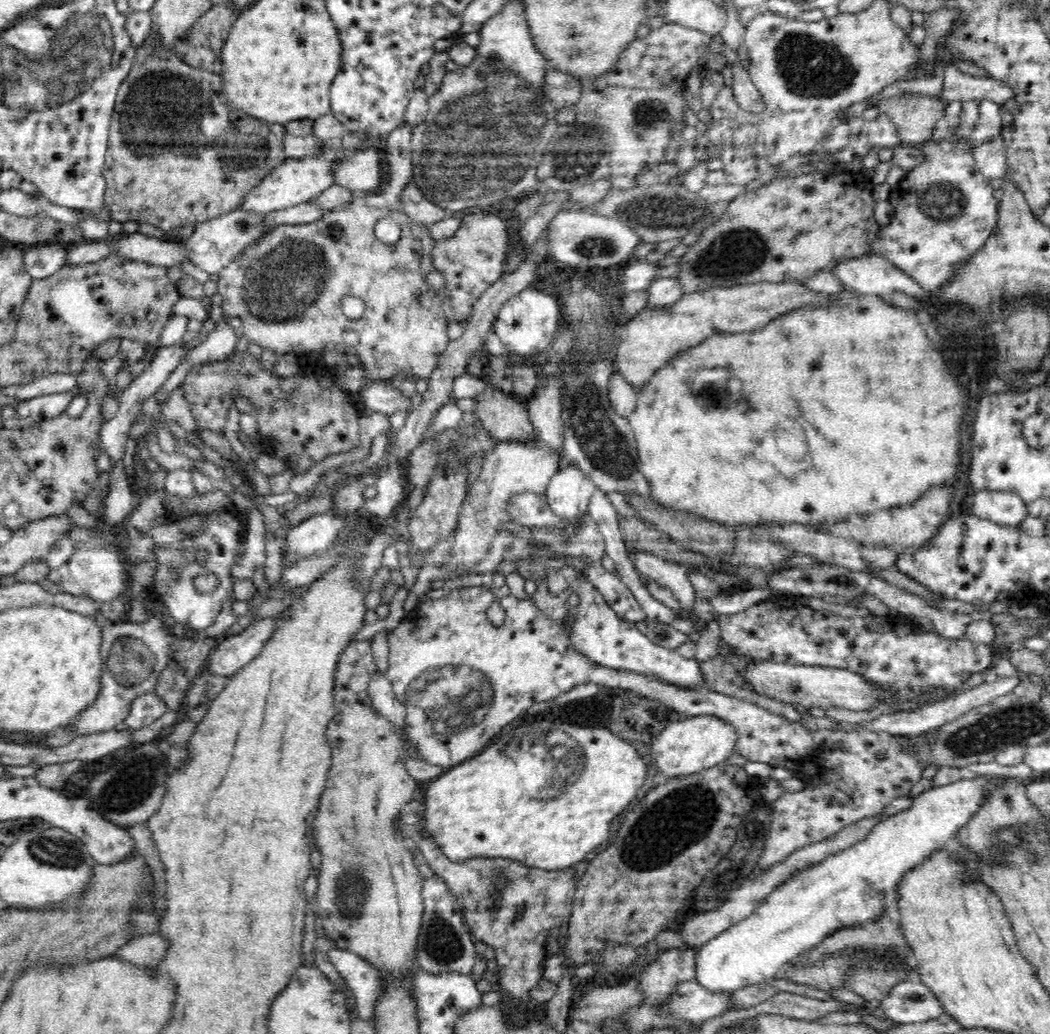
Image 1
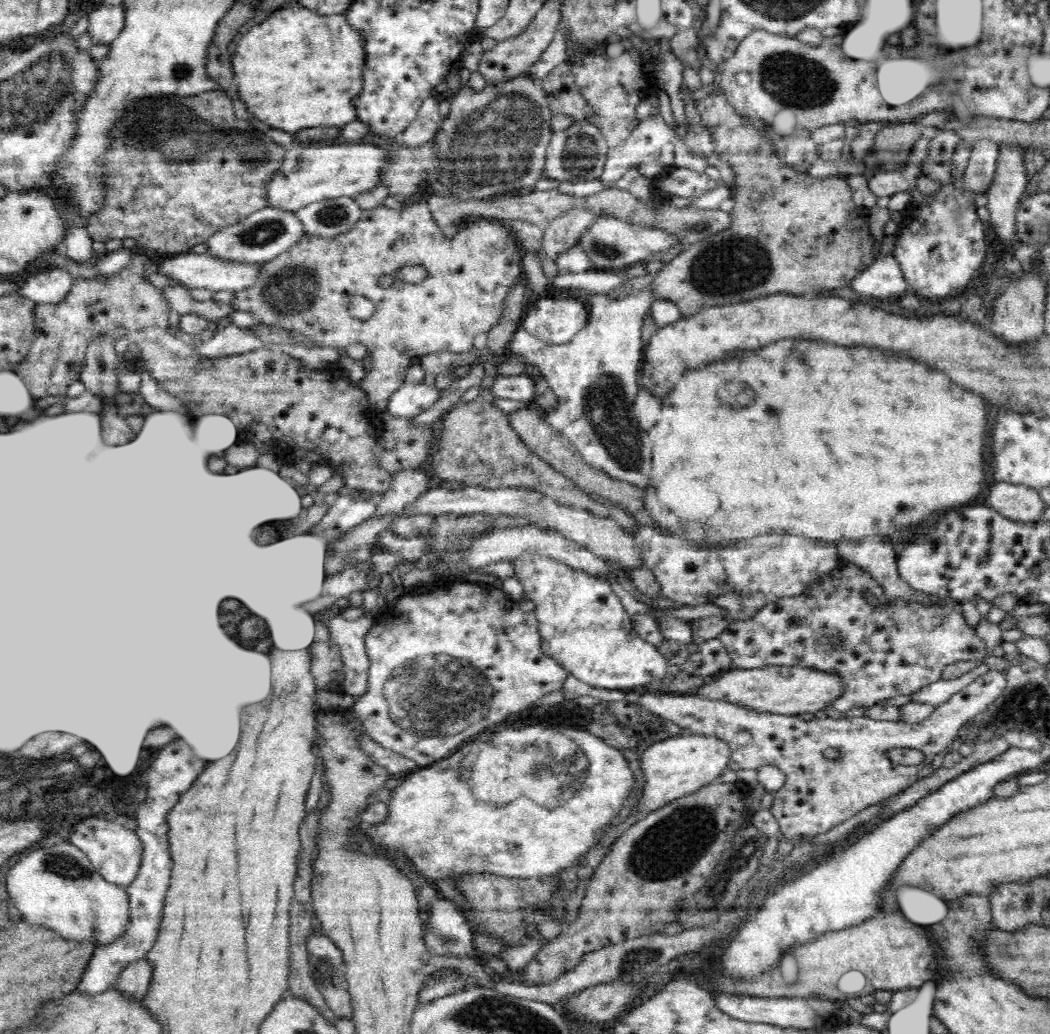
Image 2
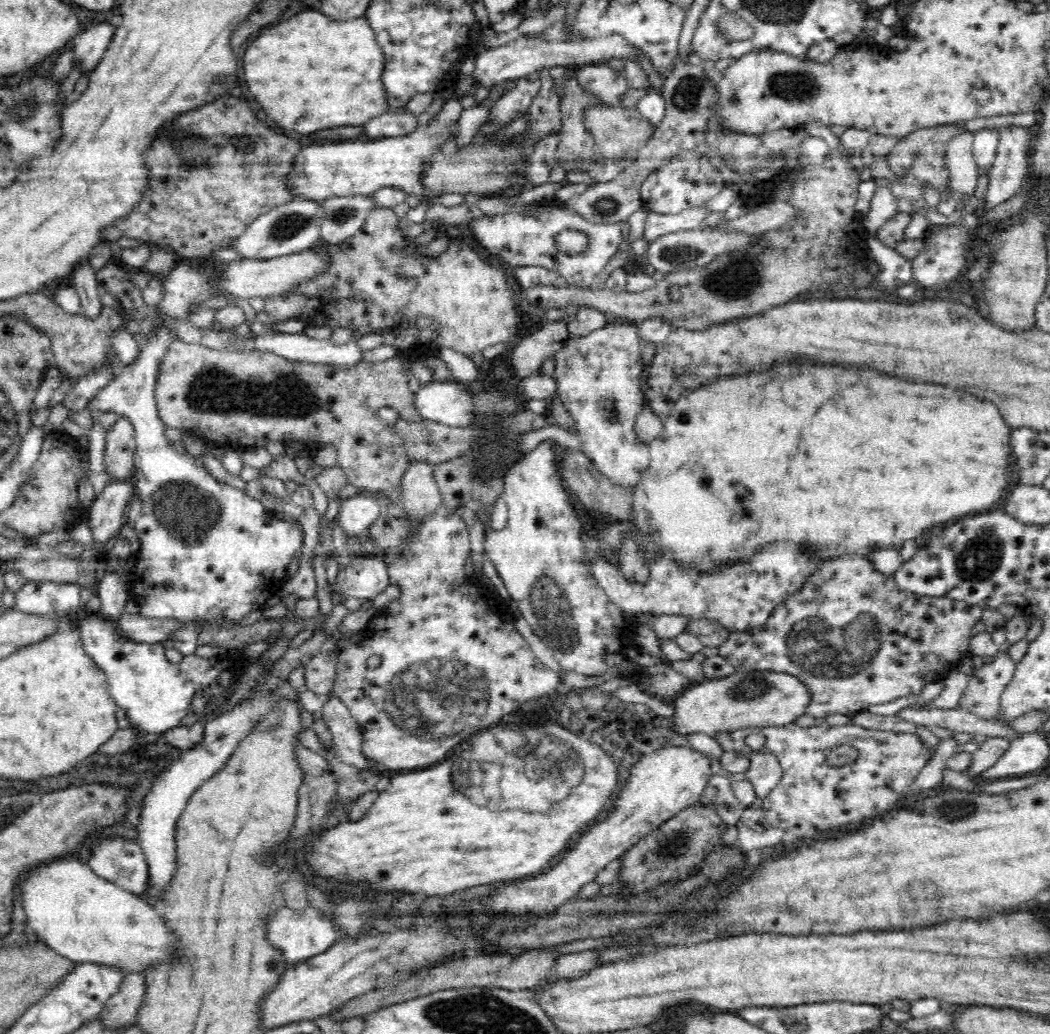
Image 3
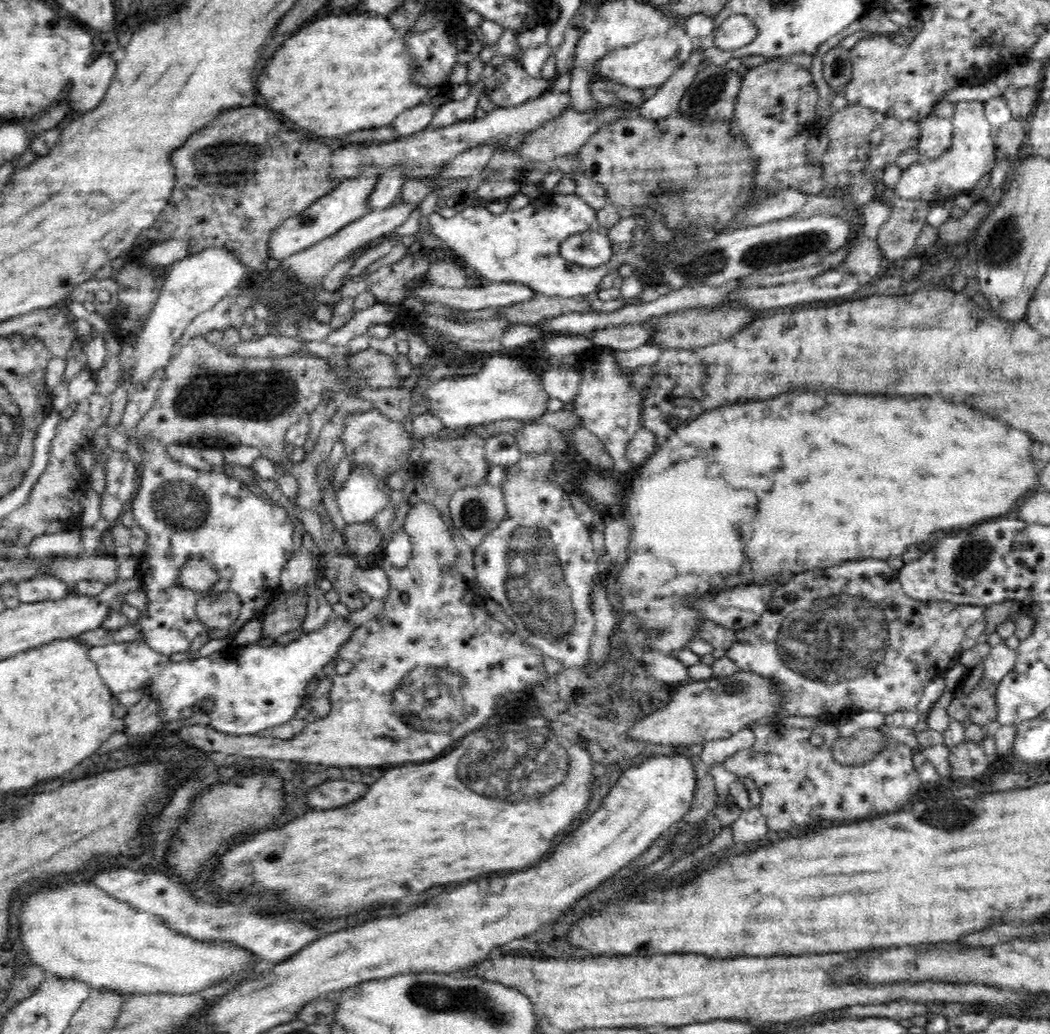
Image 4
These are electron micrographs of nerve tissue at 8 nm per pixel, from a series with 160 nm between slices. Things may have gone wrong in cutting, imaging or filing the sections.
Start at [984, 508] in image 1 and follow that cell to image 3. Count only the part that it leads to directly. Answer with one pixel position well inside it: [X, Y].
[1034, 505]

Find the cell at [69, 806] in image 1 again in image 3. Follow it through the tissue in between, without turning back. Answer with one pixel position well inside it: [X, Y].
[120, 861]

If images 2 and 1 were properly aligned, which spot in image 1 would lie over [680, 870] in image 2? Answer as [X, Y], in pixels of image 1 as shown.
[667, 863]

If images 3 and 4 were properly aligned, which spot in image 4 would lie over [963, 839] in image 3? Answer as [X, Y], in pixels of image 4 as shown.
[965, 843]

